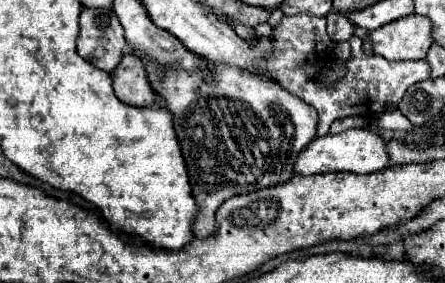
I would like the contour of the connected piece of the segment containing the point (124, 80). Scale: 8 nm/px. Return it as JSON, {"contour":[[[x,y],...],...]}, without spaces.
{"contour":[[[123,55],[119,67],[111,73],[111,79],[119,101],[131,107],[153,107],[157,103],[157,95],[147,79],[145,65],[137,55]]]}

